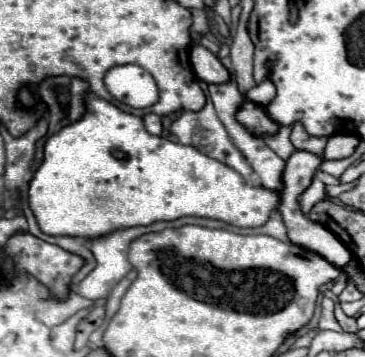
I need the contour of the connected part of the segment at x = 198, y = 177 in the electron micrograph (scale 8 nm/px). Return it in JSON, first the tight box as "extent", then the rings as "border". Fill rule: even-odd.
{"extent":[29,92,277,238],"border":[[[87,92],[83,102],[85,114],[45,140],[43,162],[29,182],[29,208],[43,234],[97,238],[115,230],[149,226],[159,220],[177,220],[183,216],[215,218],[233,226],[251,228],[263,226],[271,216],[271,210],[277,208],[277,194],[267,192],[267,188],[245,184],[239,172],[219,160],[209,158],[193,146],[149,134],[143,126],[143,118],[123,112],[93,92]],[[115,150],[121,150],[125,158],[115,158]]]}

